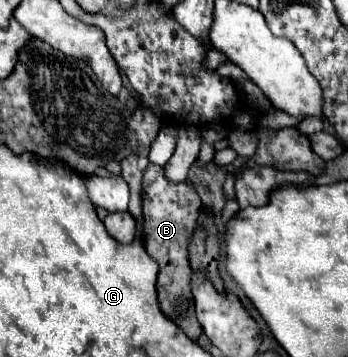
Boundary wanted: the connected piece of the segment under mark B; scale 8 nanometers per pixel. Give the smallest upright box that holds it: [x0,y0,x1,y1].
[143,163,201,341]

